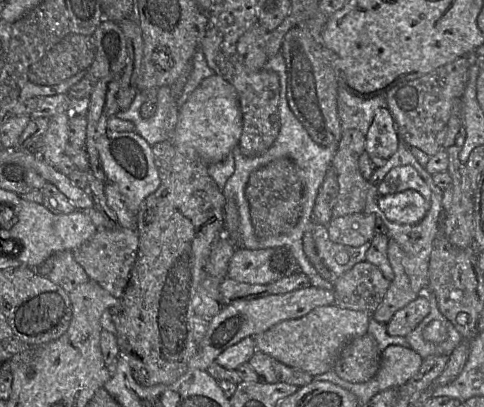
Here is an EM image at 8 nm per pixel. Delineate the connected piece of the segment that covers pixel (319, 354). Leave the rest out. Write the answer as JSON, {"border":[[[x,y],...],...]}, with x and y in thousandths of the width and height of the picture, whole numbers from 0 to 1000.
{"border":[[[692,747],[661,752],[618,784],[589,786],[519,828],[537,865],[591,899],[655,924],[688,909],[715,845],[760,816],[767,774],[756,764],[709,759]]]}

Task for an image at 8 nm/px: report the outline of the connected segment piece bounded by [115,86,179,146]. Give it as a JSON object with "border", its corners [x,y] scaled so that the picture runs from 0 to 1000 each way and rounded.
{"border":[[[335,211],[320,224],[322,270],[310,290],[298,292],[289,283],[291,260],[300,251],[293,224],[283,224],[264,268],[244,270],[238,280],[246,292],[271,297],[279,307],[279,324],[310,359],[333,346],[355,344],[370,268],[351,214]]]}

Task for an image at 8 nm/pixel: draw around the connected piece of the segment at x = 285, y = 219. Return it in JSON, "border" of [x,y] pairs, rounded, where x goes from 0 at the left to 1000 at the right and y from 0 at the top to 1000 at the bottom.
{"border":[[[576,388],[521,423],[506,459],[506,484],[531,585],[595,570],[616,545],[624,496],[624,450],[607,400],[597,388]]]}

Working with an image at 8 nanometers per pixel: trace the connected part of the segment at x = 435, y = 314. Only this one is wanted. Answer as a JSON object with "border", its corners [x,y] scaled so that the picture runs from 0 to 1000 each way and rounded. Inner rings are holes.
{"border":[[[886,708],[880,710],[878,722],[888,742],[888,767],[837,830],[843,838],[847,855],[860,862],[874,885],[886,875],[928,877],[952,840],[952,823],[942,813],[932,791],[926,789],[924,781],[907,764],[901,732]],[[897,786],[915,791],[924,806],[926,828],[917,840],[884,840],[876,835],[872,826],[876,806]]]}

